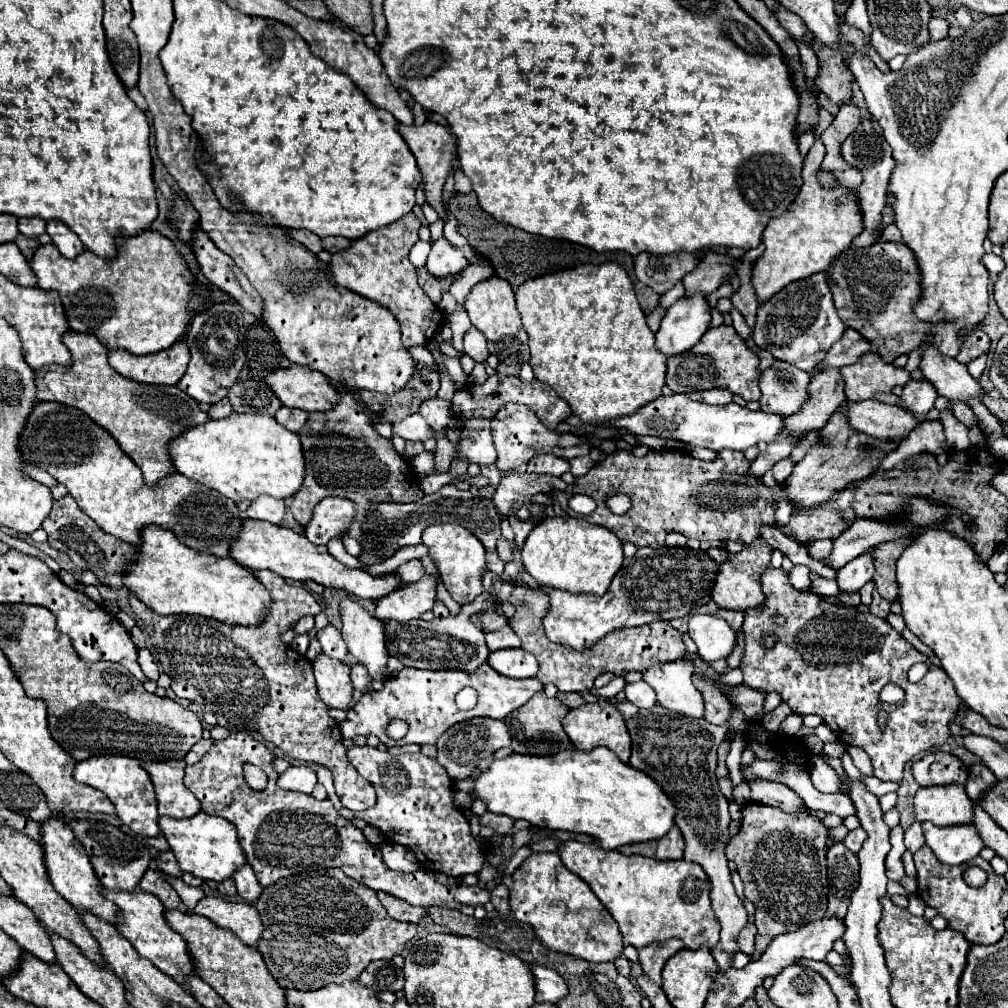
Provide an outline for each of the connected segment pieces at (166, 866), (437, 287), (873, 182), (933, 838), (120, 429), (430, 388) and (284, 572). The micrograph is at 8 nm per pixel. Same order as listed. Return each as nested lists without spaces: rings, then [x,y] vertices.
[[[161,851],[161,853],[157,855],[157,859],[155,859],[155,867],[157,867],[159,871],[163,871],[165,875],[173,875],[173,877],[179,877],[179,875],[181,875],[181,869],[179,869],[179,865],[175,863],[171,851]]]
[[[425,267],[417,269],[417,273],[419,273],[419,285],[421,285],[421,289],[427,293],[427,297],[429,297],[435,305],[439,305],[441,295],[443,295],[445,291],[449,291],[449,285],[453,283],[455,277],[447,277],[447,281],[439,281],[437,277],[431,277],[431,273],[427,273]]]
[[[867,119],[863,123],[859,123],[859,127],[855,129],[855,133],[851,133],[843,147],[841,147],[841,157],[855,169],[859,169],[863,173],[863,183],[859,185],[857,193],[859,193],[859,205],[861,205],[861,213],[863,213],[863,223],[865,229],[861,235],[857,235],[853,239],[853,247],[867,247],[871,245],[871,241],[877,241],[881,235],[879,223],[881,223],[881,211],[885,207],[885,197],[887,197],[887,185],[889,185],[889,175],[891,169],[895,167],[895,159],[891,157],[891,147],[887,145],[887,141],[881,135],[879,125],[873,119]]]
[[[923,823],[927,845],[939,857],[939,861],[947,865],[961,865],[969,859],[977,857],[979,851],[985,847],[979,831],[973,823],[969,825],[951,825],[951,827],[937,827],[931,823]]]
[[[69,331],[63,335],[63,343],[73,355],[71,367],[47,365],[35,371],[35,387],[39,401],[57,401],[69,407],[77,407],[89,415],[99,427],[103,427],[143,471],[147,485],[155,485],[163,475],[173,473],[173,465],[167,457],[167,443],[179,433],[205,423],[209,417],[203,413],[195,399],[187,397],[177,387],[161,387],[137,383],[119,375],[107,361],[107,351],[91,333]]]
[[[423,367],[415,373],[407,389],[401,389],[391,397],[377,391],[359,391],[359,399],[369,413],[393,423],[417,413],[423,401],[437,397],[437,391],[439,391],[439,373]]]
[[[243,519],[243,529],[237,535],[237,539],[231,543],[229,555],[233,561],[243,565],[245,569],[269,569],[283,579],[293,579],[293,581],[305,581],[313,579],[323,587],[335,587],[335,589],[345,589],[359,599],[381,599],[389,595],[393,589],[401,587],[395,575],[385,575],[385,577],[373,577],[361,569],[351,569],[339,563],[333,555],[329,555],[327,547],[315,547],[311,541],[307,541],[305,535],[297,535],[287,527],[265,523],[265,521],[255,521],[255,519]]]

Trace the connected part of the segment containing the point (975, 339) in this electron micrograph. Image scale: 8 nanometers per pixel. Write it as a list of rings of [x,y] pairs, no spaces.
[[[973,329],[967,337],[965,337],[965,343],[957,355],[957,361],[959,363],[971,363],[973,359],[981,357],[989,353],[989,337],[981,331],[981,329]]]

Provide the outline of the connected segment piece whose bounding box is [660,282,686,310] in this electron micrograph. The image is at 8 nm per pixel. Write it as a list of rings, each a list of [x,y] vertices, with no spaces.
[[[681,282],[677,283],[672,289],[661,295],[660,305],[667,310],[673,303],[685,297],[686,291]]]

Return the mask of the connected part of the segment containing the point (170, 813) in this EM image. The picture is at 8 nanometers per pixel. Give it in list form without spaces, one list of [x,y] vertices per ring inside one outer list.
[[[163,761],[163,763],[143,763],[143,769],[149,773],[159,815],[173,819],[187,819],[199,813],[197,797],[183,785],[185,761]]]

